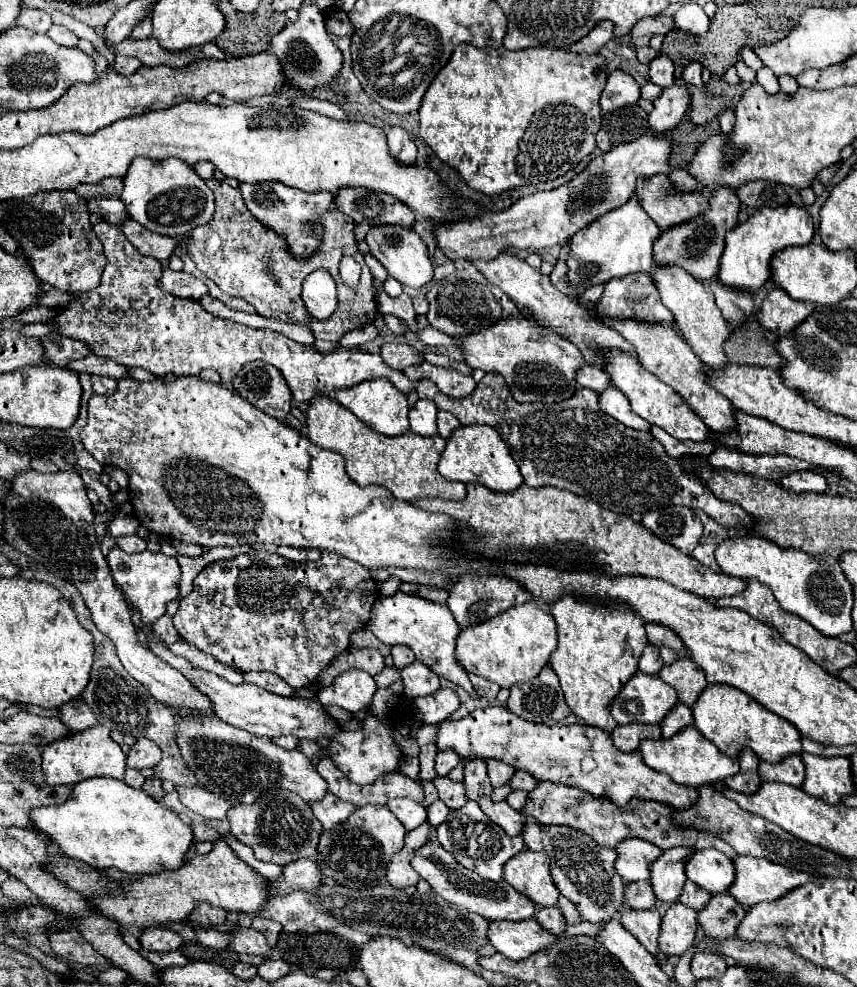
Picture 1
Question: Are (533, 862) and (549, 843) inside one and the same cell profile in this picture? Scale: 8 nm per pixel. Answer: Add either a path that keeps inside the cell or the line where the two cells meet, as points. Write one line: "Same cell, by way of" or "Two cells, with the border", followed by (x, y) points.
Two cells, with the border (526, 848), (534, 852), (546, 853), (550, 857), (550, 874), (560, 895)

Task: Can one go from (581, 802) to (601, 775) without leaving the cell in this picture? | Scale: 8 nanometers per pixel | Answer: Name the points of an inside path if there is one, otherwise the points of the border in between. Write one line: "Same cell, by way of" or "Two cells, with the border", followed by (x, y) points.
Two cells, with the border (548, 781), (584, 789), (593, 797), (605, 796), (608, 800), (612, 801), (612, 804), (618, 805), (620, 808), (627, 806), (627, 803), (635, 797)

